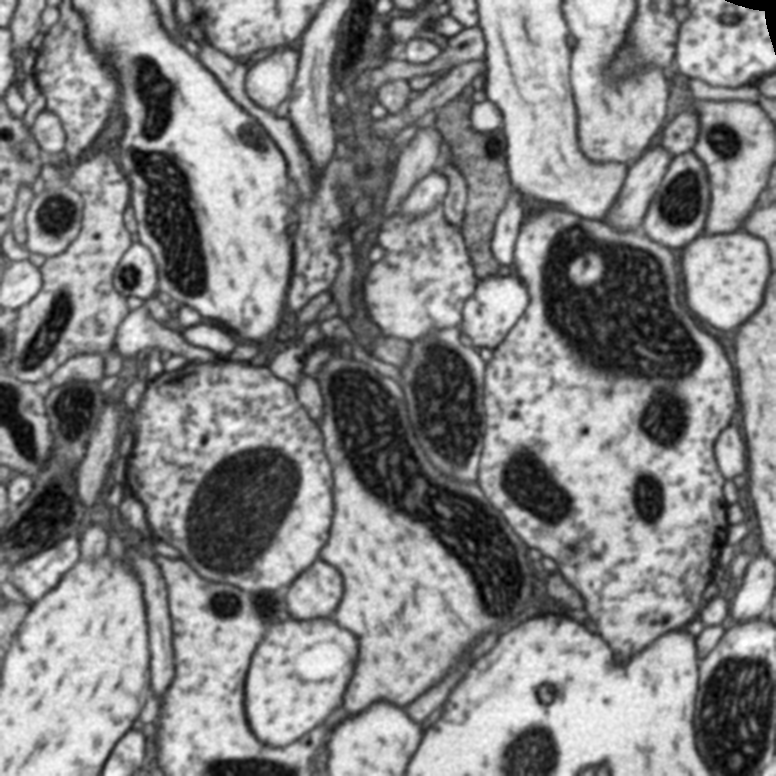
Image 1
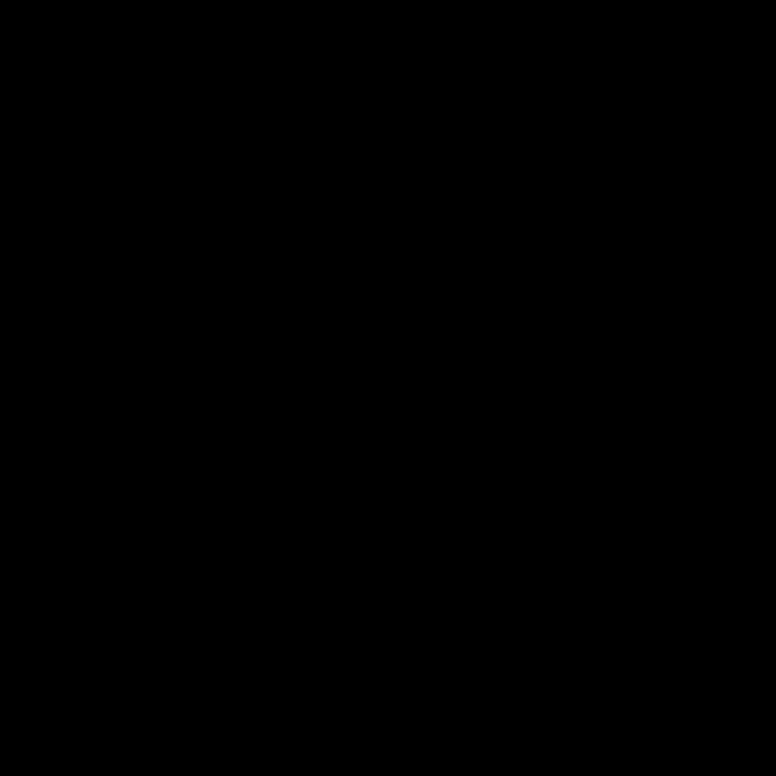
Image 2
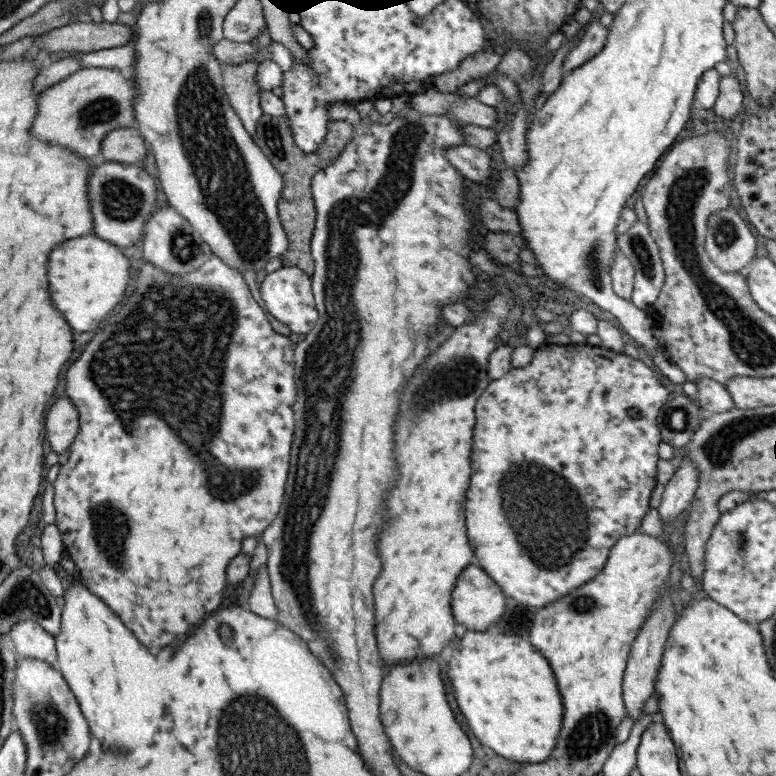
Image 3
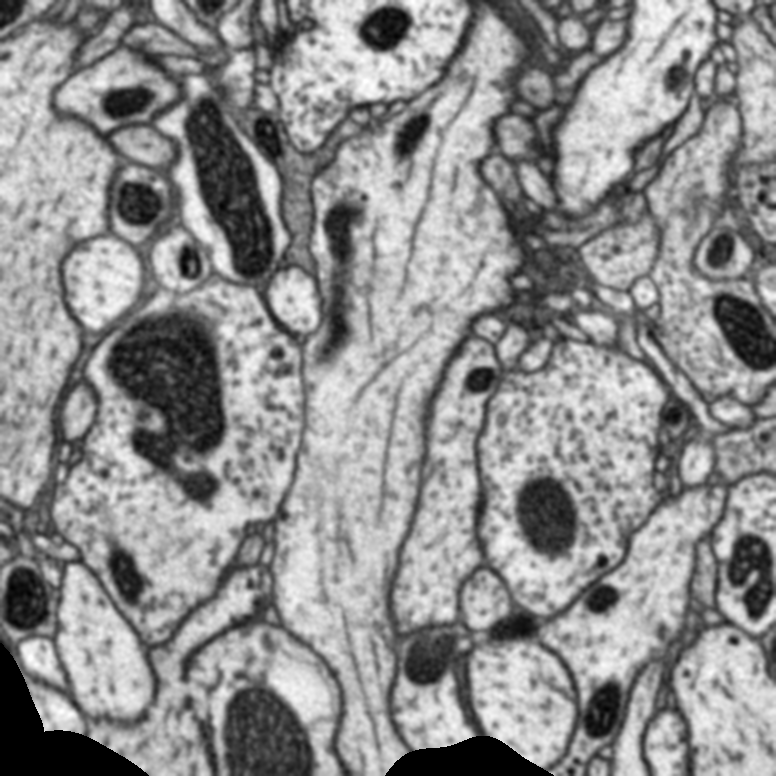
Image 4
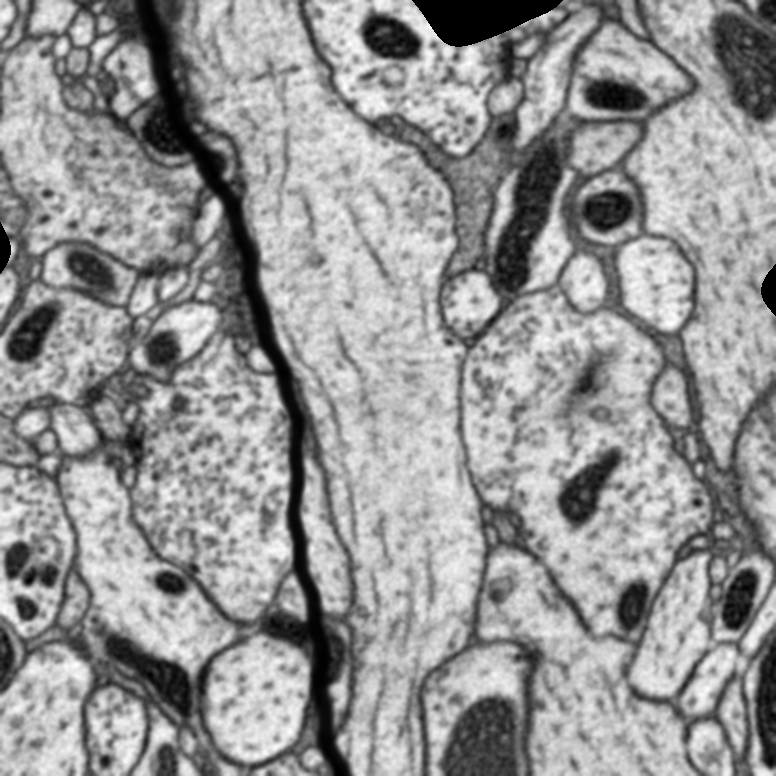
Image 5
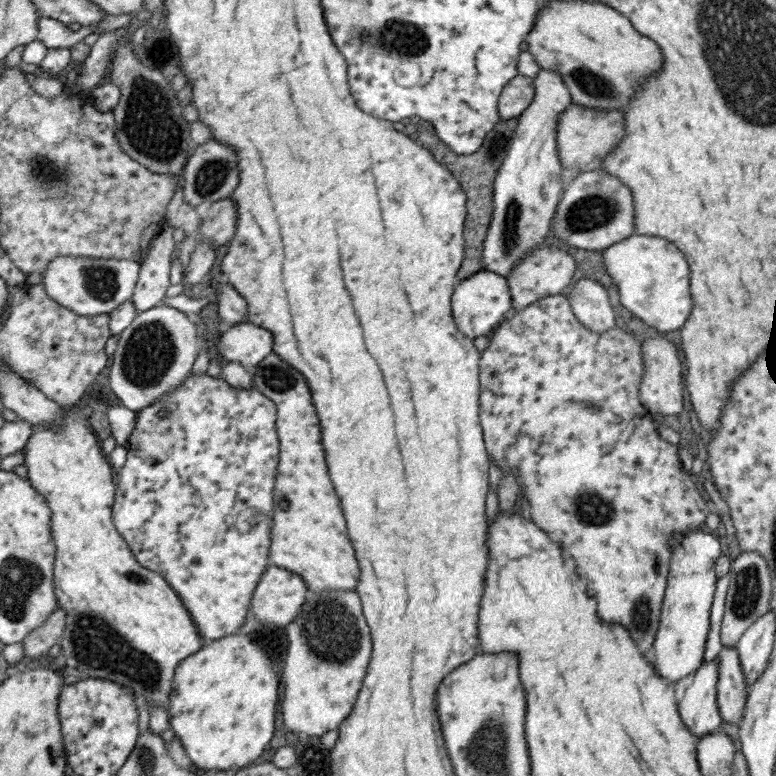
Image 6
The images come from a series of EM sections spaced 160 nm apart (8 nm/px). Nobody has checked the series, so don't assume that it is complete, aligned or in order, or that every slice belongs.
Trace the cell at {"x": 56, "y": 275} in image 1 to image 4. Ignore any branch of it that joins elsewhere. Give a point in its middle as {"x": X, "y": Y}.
{"x": 715, "y": 332}

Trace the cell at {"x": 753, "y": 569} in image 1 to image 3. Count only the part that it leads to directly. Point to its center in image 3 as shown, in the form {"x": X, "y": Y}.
{"x": 29, "y": 640}

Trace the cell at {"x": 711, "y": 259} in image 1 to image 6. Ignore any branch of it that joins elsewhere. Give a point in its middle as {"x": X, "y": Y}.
{"x": 653, "y": 282}

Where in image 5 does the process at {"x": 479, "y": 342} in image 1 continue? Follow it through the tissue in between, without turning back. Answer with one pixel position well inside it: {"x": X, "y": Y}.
{"x": 469, "y": 301}

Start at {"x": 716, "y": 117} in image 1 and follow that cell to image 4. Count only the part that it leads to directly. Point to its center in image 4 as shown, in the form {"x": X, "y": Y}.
{"x": 123, "y": 89}

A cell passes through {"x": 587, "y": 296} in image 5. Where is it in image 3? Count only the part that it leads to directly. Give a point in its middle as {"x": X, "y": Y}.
{"x": 169, "y": 242}

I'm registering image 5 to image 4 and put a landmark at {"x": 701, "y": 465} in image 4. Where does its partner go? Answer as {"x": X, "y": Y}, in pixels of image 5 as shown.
{"x": 85, "y": 462}

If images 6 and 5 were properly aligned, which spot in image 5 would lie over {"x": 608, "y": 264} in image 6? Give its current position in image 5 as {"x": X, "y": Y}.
{"x": 601, "y": 266}

